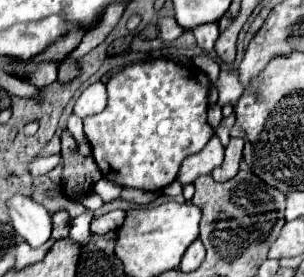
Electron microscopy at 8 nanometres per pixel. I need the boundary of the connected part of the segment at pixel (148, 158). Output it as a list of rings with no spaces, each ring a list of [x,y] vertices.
[[[168,59],[134,63],[116,73],[106,83],[108,89],[106,109],[98,115],[90,115],[84,119],[84,133],[88,137],[88,143],[92,145],[92,155],[102,175],[120,187],[132,187],[142,191],[158,191],[170,185],[180,171],[180,163],[188,155],[198,153],[214,135],[214,129],[206,119],[208,113],[206,101],[210,85],[212,83],[208,75],[204,75],[200,69],[178,65]]]

